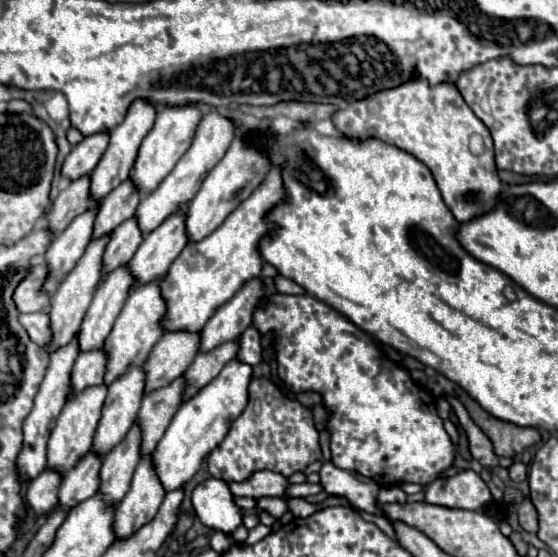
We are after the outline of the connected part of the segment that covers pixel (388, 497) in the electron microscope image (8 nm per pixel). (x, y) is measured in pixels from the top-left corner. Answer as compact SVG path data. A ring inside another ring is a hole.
M383 487L379 491L379 501L381 503L405 503L407 495L399 487Z

